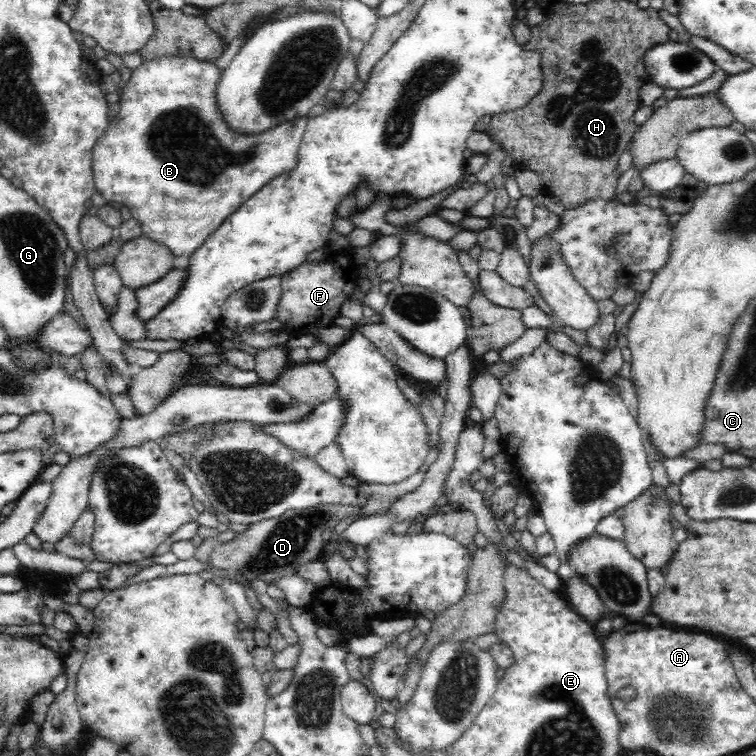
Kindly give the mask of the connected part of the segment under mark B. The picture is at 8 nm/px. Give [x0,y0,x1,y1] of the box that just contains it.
[92,55,309,264]

